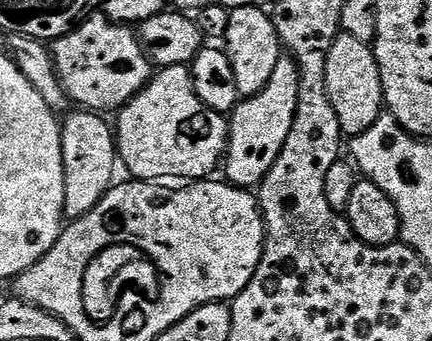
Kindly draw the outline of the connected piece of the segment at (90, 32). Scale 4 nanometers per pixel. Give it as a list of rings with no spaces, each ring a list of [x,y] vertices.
[[[96,16],[80,22],[73,32],[54,39],[49,49],[68,99],[84,110],[118,112],[153,77],[153,63],[143,53],[138,33],[130,25],[112,22],[110,18]]]

